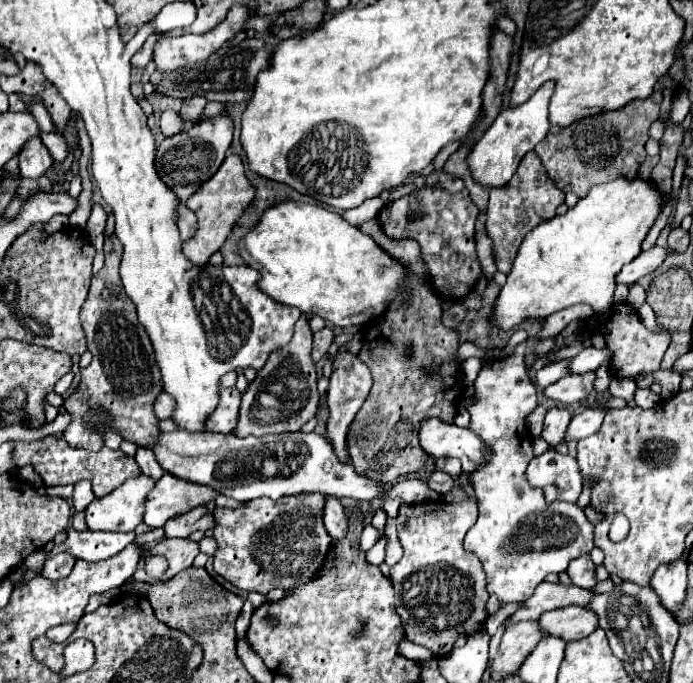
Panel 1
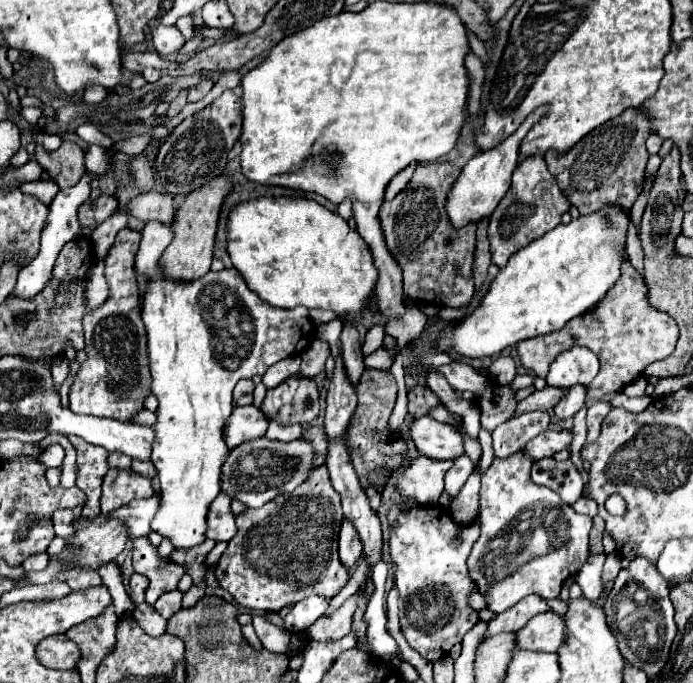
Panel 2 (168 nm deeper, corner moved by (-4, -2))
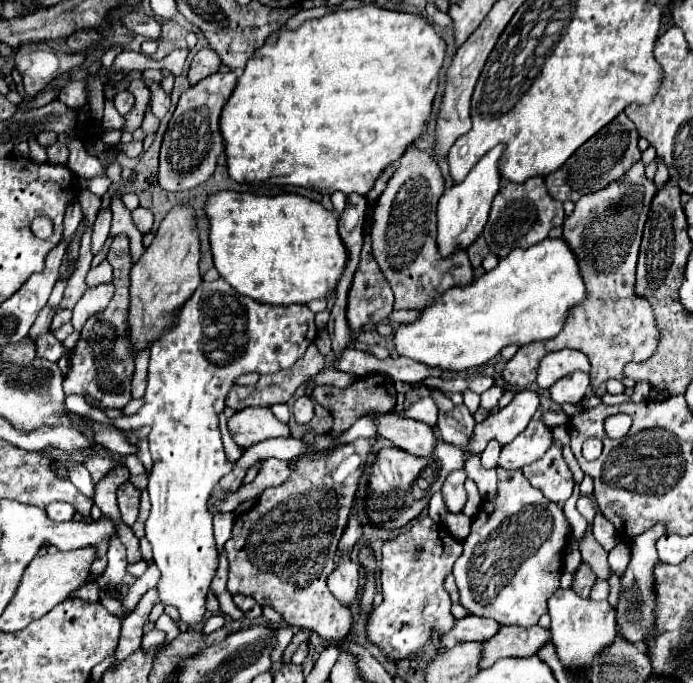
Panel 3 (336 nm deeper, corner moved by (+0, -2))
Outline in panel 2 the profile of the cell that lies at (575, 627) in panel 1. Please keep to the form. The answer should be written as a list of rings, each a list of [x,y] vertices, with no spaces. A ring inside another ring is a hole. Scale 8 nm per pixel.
[[[554,612],[536,614],[522,630],[518,630],[518,644],[526,650],[558,652],[566,640],[566,622]]]

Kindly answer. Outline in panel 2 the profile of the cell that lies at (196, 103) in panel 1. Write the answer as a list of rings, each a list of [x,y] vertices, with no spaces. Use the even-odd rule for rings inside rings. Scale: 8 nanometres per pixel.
[[[202,80],[196,88],[190,88],[190,90],[188,90],[188,102],[198,102],[198,100],[202,100],[202,98],[210,92],[212,86],[214,86],[214,84],[212,84],[210,80]]]

